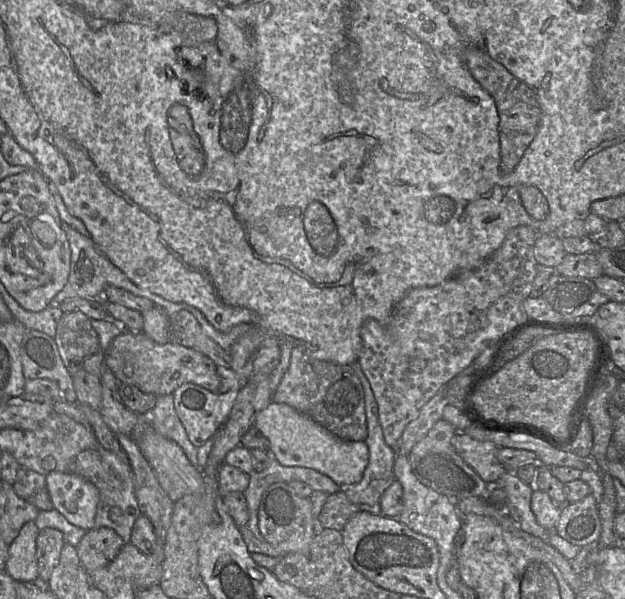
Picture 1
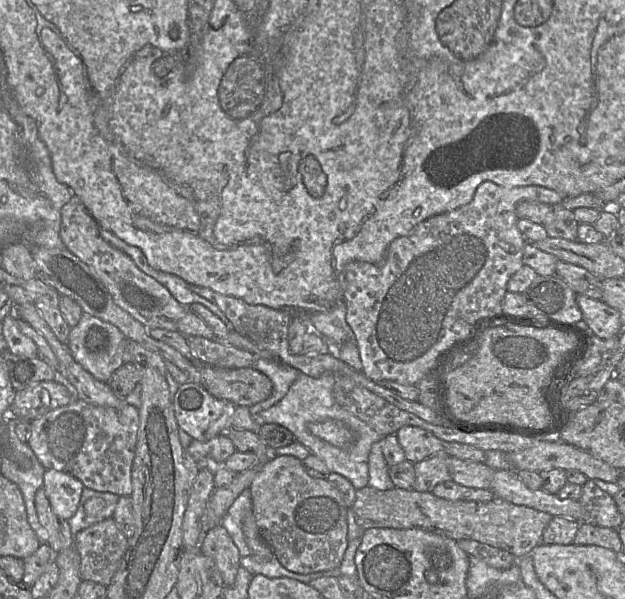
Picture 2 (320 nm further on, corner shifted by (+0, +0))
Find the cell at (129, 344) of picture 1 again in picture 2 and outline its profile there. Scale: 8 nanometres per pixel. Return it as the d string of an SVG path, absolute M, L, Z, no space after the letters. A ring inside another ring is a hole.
M197 364L202 385L211 395L237 406L250 407L269 398L271 380L260 371L248 368L218 368Z

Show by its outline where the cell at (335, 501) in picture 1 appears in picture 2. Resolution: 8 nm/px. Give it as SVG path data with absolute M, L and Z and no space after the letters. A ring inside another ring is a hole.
M366 486L356 490L352 505L357 524L363 529L421 528L454 540L471 539L507 551L520 558L542 543L542 533L553 516L532 508L515 505L495 497L487 503L451 501L430 492L408 491L399 488L377 490Z

